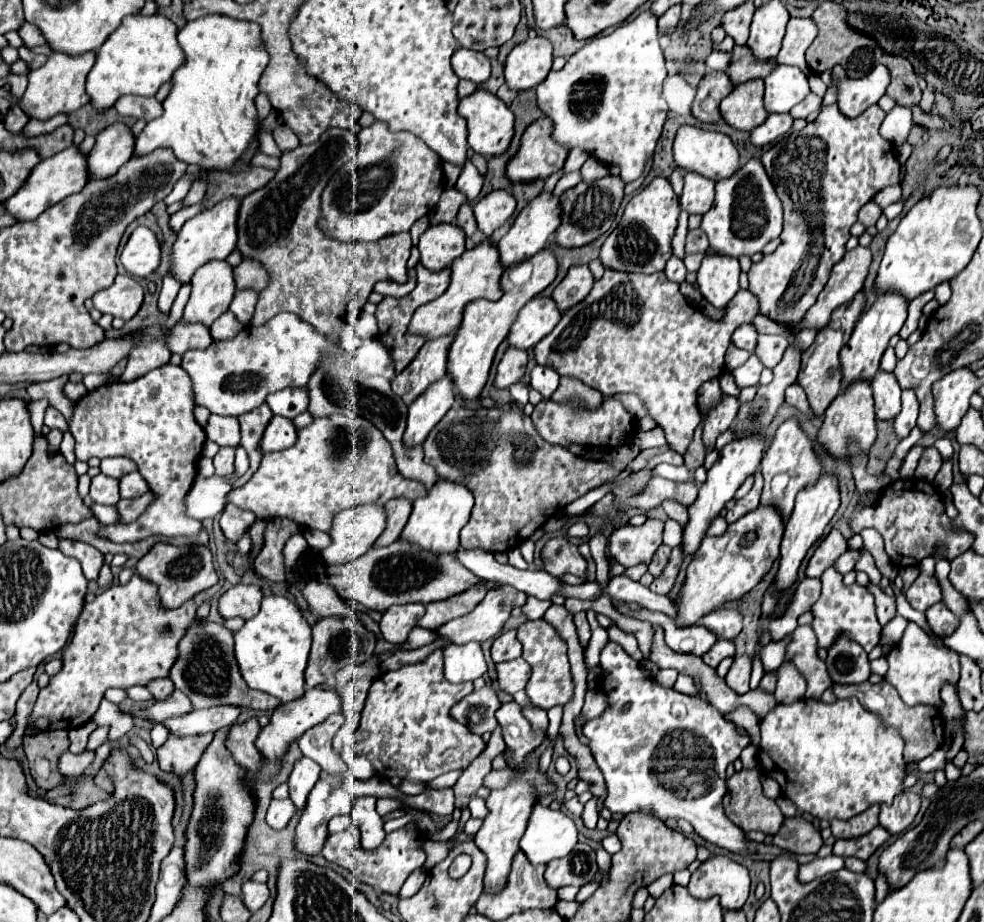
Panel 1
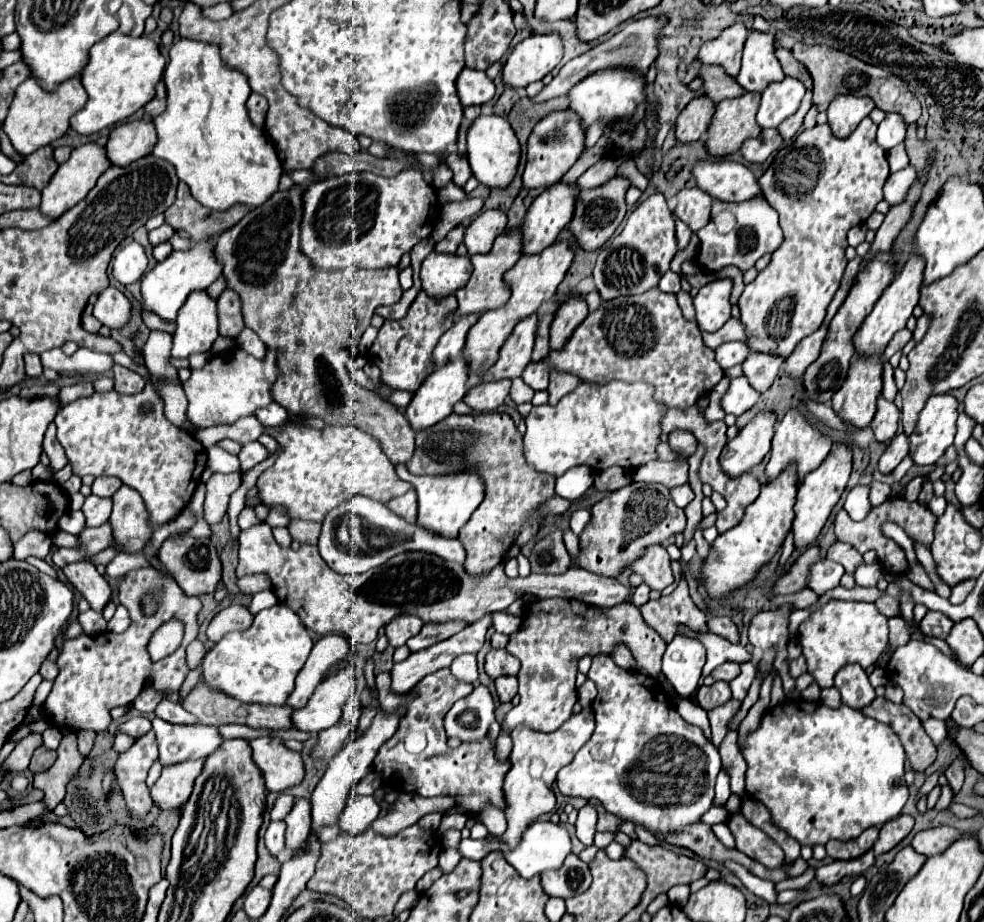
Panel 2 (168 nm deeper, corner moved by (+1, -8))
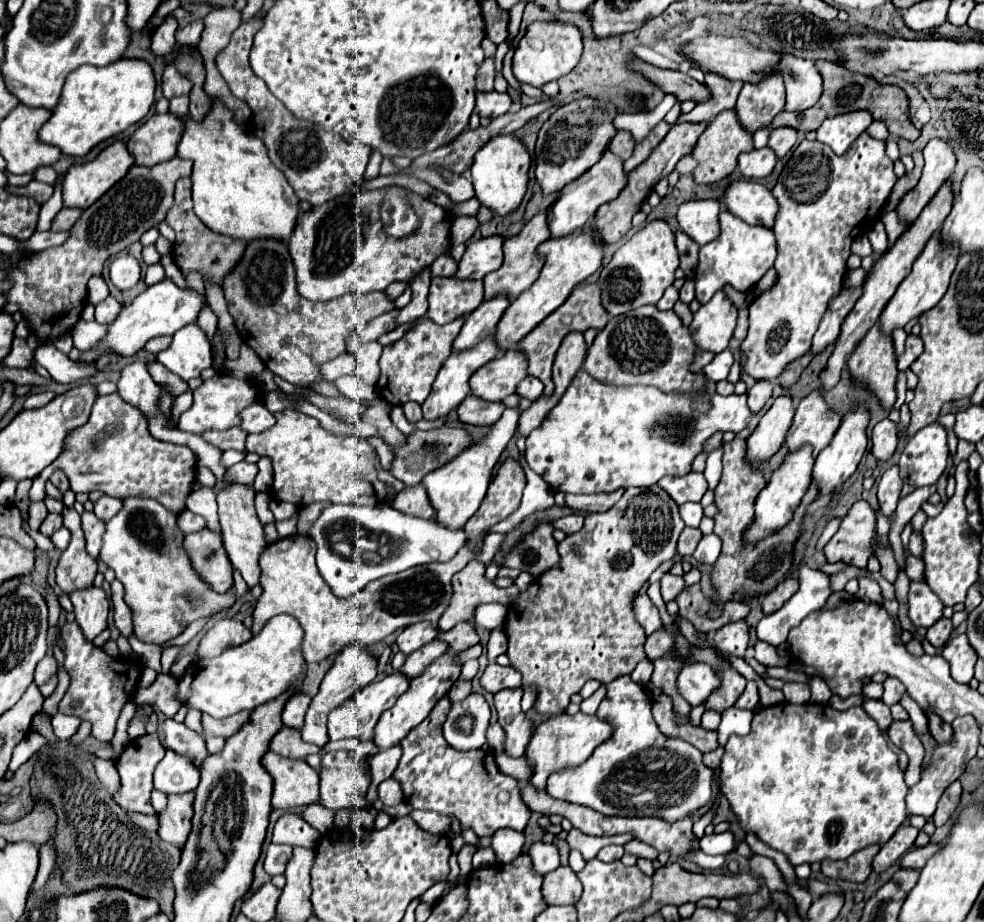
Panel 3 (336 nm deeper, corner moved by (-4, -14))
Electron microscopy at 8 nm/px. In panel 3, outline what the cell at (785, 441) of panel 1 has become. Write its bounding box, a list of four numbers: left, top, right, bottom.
[785,389,841,455]

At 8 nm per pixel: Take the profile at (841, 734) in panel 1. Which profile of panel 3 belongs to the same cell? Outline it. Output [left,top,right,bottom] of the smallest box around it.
[719,703,909,867]

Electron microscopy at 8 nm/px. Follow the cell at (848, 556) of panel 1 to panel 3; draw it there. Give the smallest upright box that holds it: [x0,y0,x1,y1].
[757,565,829,647]

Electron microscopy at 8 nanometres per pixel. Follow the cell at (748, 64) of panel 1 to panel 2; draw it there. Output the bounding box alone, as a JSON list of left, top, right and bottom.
[700,65,744,103]

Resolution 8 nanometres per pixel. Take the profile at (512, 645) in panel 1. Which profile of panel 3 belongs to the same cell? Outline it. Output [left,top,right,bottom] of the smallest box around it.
[481,663,521,693]

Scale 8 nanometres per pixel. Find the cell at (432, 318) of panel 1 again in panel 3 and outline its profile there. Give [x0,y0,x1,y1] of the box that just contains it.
[485,211,551,299]

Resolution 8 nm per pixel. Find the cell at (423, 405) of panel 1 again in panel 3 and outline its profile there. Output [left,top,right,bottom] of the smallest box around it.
[423,335,499,419]

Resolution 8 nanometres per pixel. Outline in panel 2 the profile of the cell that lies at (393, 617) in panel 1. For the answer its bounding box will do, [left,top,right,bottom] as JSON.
[386,615,424,647]

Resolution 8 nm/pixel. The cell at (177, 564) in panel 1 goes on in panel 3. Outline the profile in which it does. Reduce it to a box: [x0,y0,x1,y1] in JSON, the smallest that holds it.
[185,529,233,593]

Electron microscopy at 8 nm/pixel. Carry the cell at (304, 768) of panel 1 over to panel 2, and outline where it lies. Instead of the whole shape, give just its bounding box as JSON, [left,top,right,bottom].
[284,797,310,855]

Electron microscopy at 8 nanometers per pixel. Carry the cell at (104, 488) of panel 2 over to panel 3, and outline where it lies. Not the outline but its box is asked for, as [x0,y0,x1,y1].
[95,495,121,521]

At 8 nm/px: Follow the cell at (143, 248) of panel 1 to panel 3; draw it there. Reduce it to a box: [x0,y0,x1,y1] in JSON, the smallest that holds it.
[109,253,141,289]

